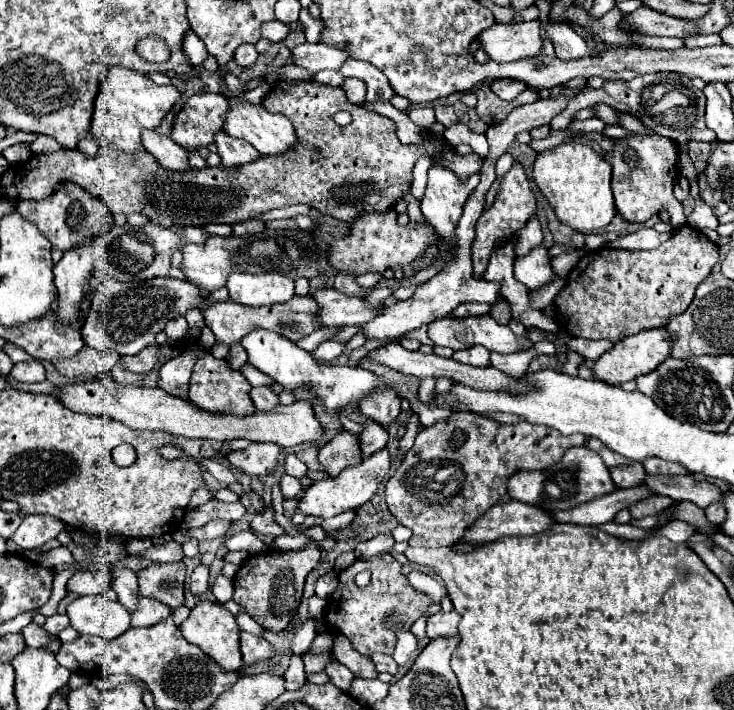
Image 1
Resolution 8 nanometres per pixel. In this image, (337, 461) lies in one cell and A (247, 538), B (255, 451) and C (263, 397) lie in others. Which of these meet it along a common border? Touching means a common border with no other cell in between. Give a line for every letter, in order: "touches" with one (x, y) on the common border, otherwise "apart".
A: apart
B: apart
C: apart

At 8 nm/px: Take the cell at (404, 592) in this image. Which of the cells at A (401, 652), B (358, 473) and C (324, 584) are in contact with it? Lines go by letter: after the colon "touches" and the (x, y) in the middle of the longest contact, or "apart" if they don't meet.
A: touches (395, 636)
B: apart
C: touches (335, 588)

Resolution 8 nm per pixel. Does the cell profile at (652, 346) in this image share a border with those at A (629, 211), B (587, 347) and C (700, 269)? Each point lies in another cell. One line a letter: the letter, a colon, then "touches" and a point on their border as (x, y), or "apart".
A: apart
B: touches (604, 353)
C: touches (637, 332)

